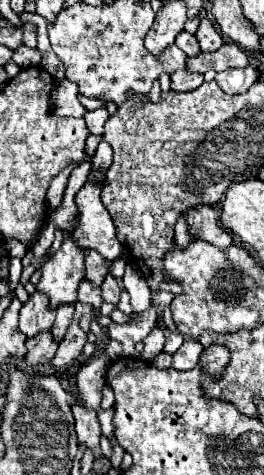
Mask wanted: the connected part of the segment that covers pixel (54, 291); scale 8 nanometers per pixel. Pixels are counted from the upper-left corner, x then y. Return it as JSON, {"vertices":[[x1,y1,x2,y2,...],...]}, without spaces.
{"vertices":[[64,232,64,244,42,266,42,278,36,284,36,290,48,296,48,306,56,310,56,306,76,302,76,290,82,280,84,280,84,254,80,248,76,248,72,232]]}

